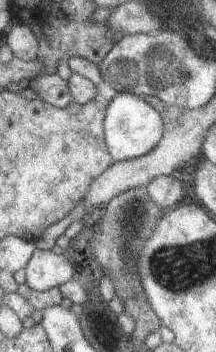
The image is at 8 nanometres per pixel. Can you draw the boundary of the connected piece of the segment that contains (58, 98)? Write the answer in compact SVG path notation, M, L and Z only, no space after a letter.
M44 74L29 80L29 87L38 93L40 100L47 104L63 108L73 101L68 82L58 74Z

